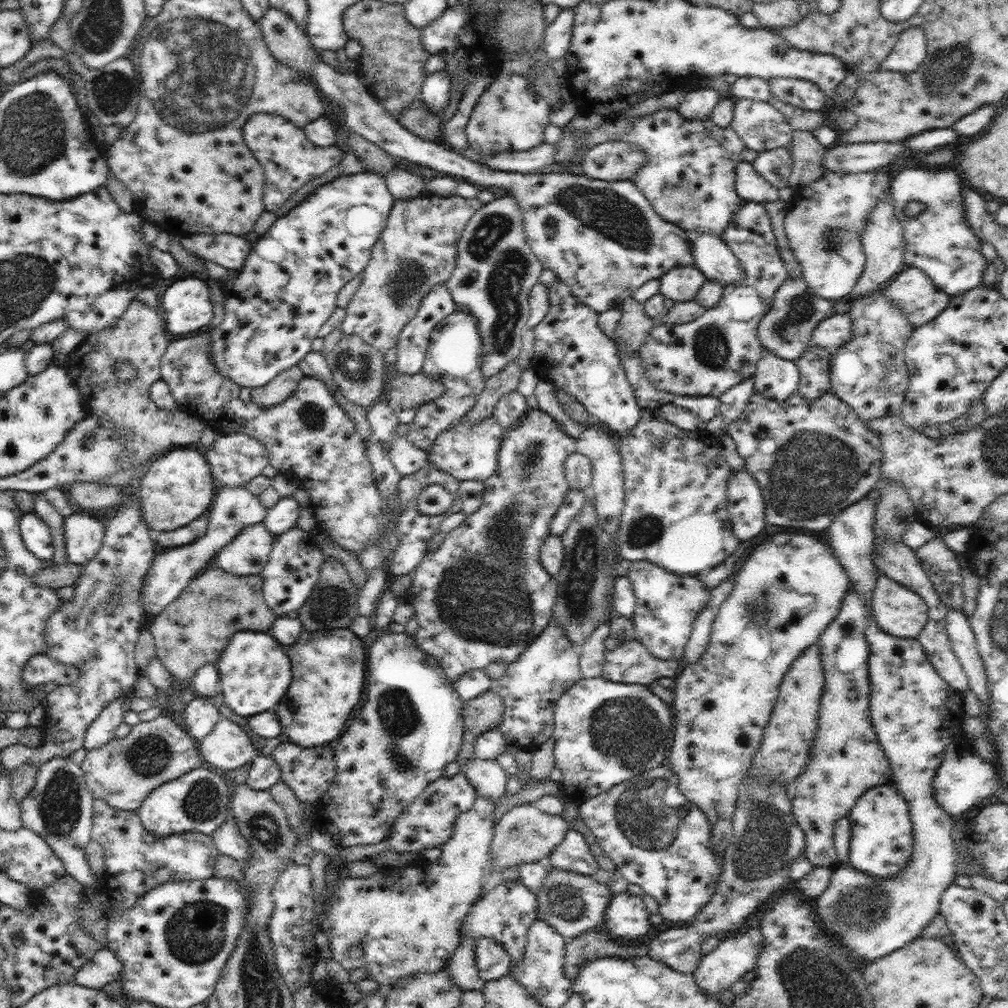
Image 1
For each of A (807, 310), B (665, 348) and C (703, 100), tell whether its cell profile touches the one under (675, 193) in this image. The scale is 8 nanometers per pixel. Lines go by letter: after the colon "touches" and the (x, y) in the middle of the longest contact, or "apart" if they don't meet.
A: apart
B: touches (731, 218)
C: touches (689, 118)

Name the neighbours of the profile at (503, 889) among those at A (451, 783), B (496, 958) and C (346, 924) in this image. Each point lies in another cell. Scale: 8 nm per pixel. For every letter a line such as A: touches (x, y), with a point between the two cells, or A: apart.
A: apart
B: touches (501, 945)
C: touches (469, 912)

